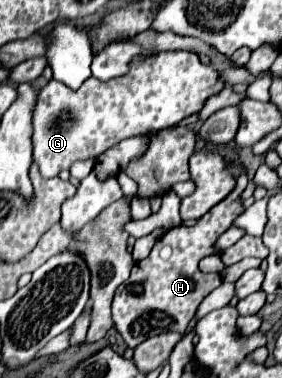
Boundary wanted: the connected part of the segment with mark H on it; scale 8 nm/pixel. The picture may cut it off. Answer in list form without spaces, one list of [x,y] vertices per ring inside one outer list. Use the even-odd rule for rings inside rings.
[[[243,171],[237,177],[237,187],[231,191],[227,199],[215,205],[193,227],[169,229],[155,243],[149,257],[143,261],[137,261],[131,271],[131,277],[117,287],[113,297],[113,323],[127,347],[135,349],[145,339],[153,335],[169,333],[169,331],[185,333],[201,301],[223,283],[219,273],[201,273],[199,261],[205,255],[219,253],[215,249],[219,235],[223,235],[229,229],[231,221],[235,221],[245,211],[241,201],[241,193],[245,191],[245,187],[247,187],[247,173]],[[165,249],[169,249],[169,253]]]

